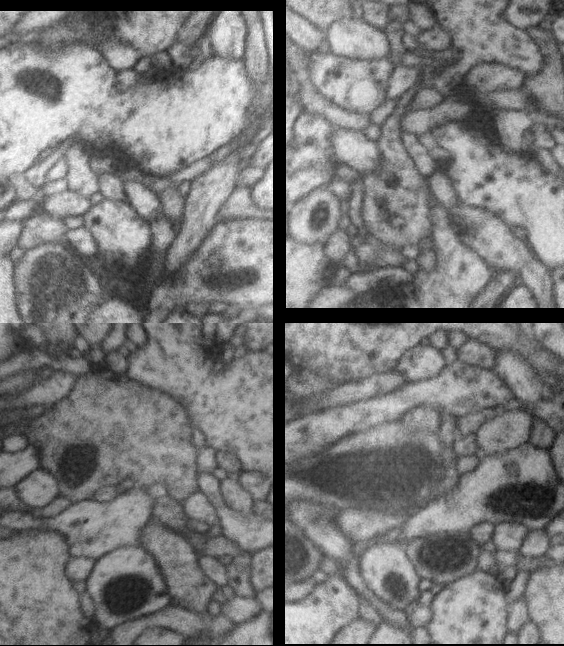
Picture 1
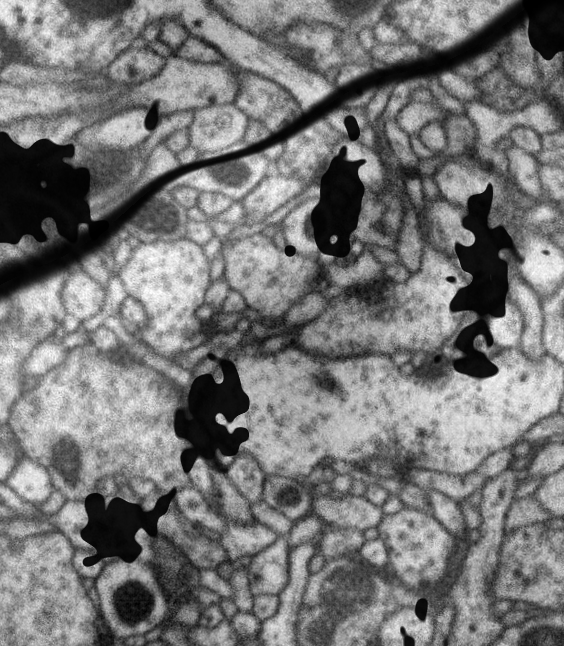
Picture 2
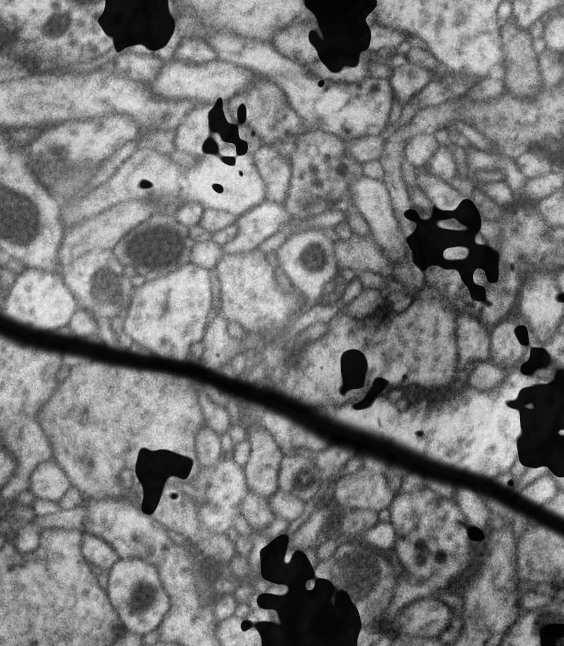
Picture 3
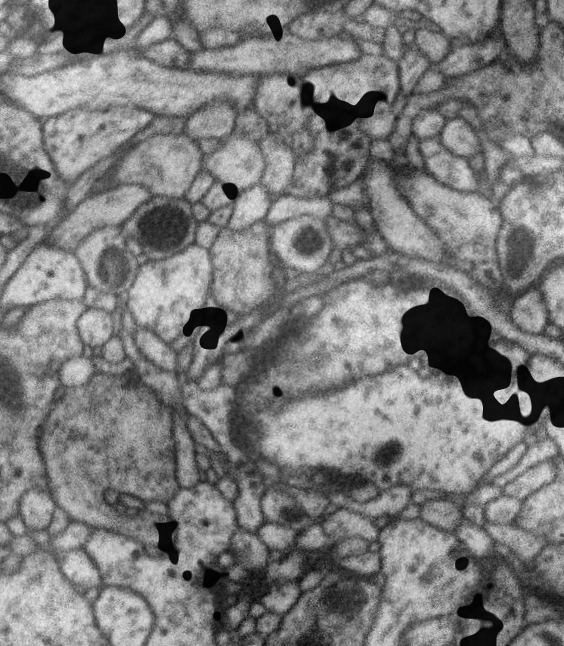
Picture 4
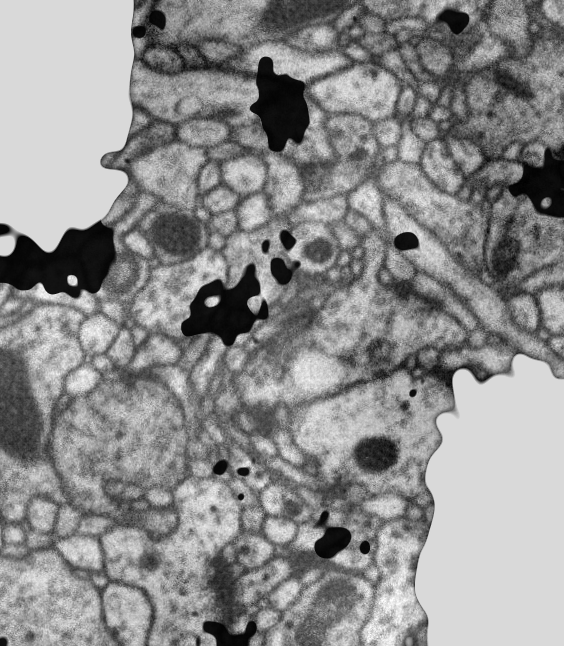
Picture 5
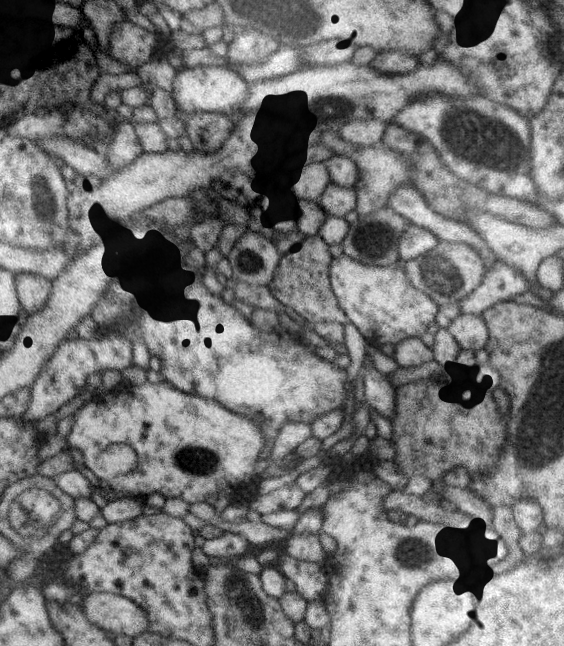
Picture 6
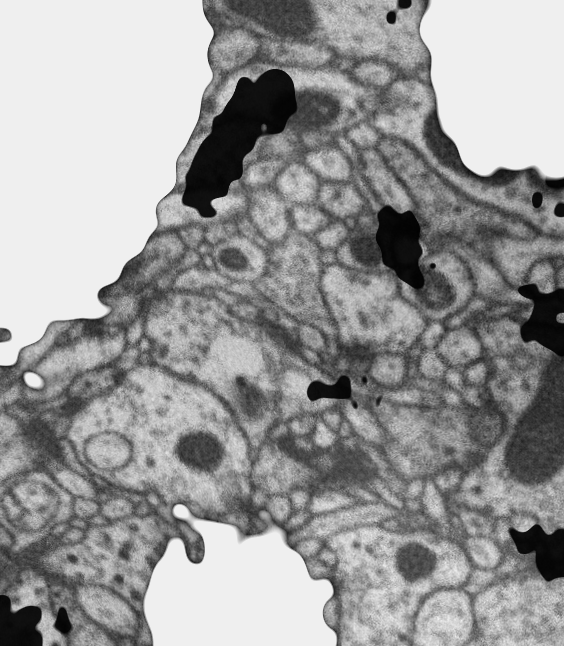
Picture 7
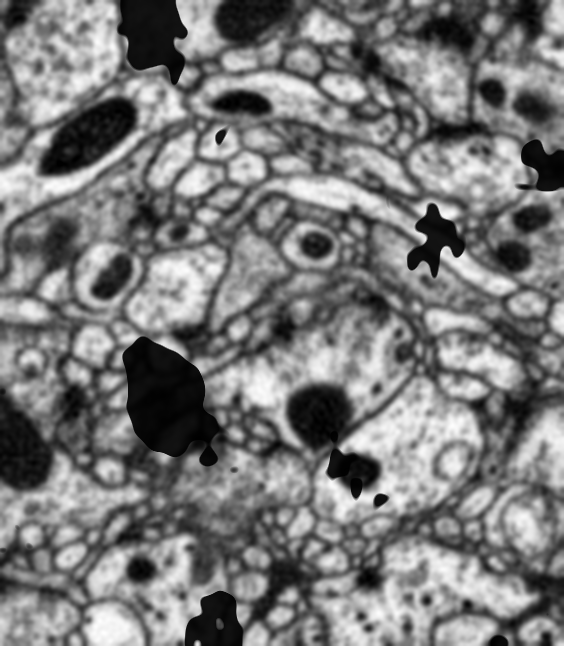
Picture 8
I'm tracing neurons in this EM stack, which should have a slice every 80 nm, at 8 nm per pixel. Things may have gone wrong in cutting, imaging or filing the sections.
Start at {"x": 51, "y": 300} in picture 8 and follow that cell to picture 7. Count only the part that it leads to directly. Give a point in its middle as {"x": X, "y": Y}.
{"x": 488, "y": 283}

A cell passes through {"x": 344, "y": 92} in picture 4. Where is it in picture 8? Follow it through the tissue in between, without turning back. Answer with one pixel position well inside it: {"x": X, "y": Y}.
{"x": 345, "y": 88}

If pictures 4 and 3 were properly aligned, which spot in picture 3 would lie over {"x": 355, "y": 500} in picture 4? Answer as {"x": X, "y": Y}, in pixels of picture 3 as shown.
{"x": 365, "y": 465}

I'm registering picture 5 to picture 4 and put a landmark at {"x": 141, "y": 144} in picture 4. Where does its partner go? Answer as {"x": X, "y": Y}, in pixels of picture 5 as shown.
{"x": 136, "y": 147}

